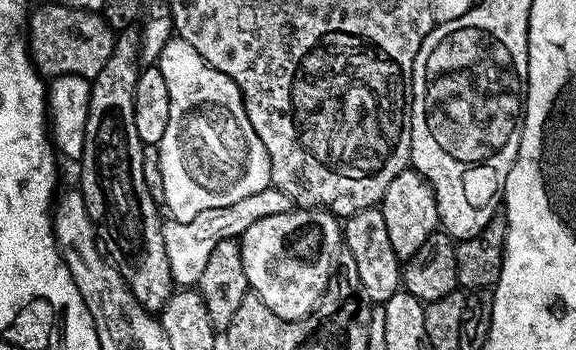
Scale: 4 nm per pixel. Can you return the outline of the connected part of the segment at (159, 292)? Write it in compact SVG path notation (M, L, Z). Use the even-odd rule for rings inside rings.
M127 29L121 32L115 38L112 57L108 57L104 69L100 69L98 76L91 82L88 125L84 125L84 149L80 160L82 166L80 192L86 202L88 217L93 223L97 242L104 248L109 262L118 268L118 272L130 286L130 292L134 294L138 304L151 313L158 313L170 300L176 284L170 272L168 253L164 249L162 232L164 219L163 216L158 216L159 204L154 203L148 185L145 184L144 145L136 133L134 94L140 70L141 50L142 37L137 30Z

